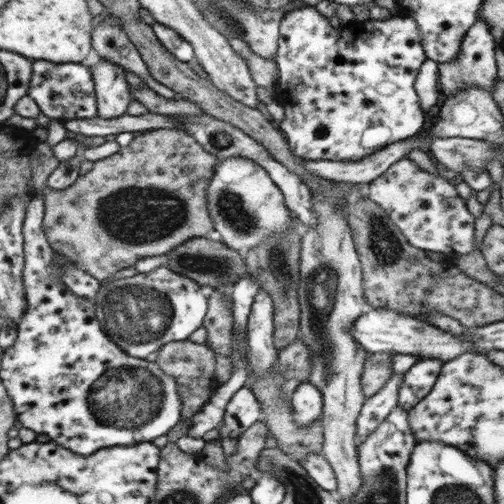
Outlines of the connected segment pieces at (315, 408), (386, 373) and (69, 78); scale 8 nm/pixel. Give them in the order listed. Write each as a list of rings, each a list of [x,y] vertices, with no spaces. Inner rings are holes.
[[[309,381],[300,383],[292,394],[290,403],[294,420],[300,427],[308,427],[323,414],[323,393]]]
[[[369,354],[361,376],[362,393],[366,398],[374,396],[392,377],[390,355]]]
[[[34,60],[28,96],[36,101],[47,117],[64,122],[77,118],[89,119],[98,116],[97,98],[90,69],[80,63],[56,64],[46,60]]]

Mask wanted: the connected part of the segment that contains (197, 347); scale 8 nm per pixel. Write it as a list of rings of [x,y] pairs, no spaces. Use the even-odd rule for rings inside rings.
[[[184,340],[164,344],[162,350],[156,352],[152,359],[156,361],[156,364],[159,364],[159,367],[165,373],[175,377],[178,381],[183,399],[182,419],[190,422],[188,426],[191,426],[192,417],[207,404],[212,394],[215,394],[216,388],[218,388],[218,382],[214,374],[216,368],[215,353],[208,344],[198,344]]]

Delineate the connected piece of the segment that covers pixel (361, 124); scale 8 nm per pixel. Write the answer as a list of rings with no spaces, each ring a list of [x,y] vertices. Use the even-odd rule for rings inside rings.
[[[299,6],[290,11],[283,17],[279,26],[278,52],[276,52],[275,58],[278,68],[278,80],[274,100],[279,101],[284,106],[284,118],[282,122],[277,124],[277,127],[280,132],[286,135],[288,147],[292,149],[292,154],[308,160],[352,162],[362,160],[393,142],[418,135],[424,124],[424,114],[422,114],[422,106],[415,91],[414,83],[418,76],[419,68],[426,59],[424,48],[422,48],[420,28],[418,28],[416,20],[412,18],[402,17],[397,14],[377,22],[367,20],[362,22],[362,30],[355,32],[352,30],[352,26],[349,28],[348,25],[334,28],[334,25],[330,24],[330,20],[320,14],[315,6]]]

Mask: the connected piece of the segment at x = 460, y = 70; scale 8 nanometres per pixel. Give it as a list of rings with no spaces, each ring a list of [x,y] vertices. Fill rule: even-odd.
[[[478,18],[477,21],[468,29],[460,44],[460,54],[452,63],[439,63],[439,88],[446,95],[446,98],[456,95],[462,91],[466,85],[476,85],[480,89],[492,92],[494,81],[498,79],[496,52],[494,44],[494,35],[490,31],[490,25],[484,19]]]

